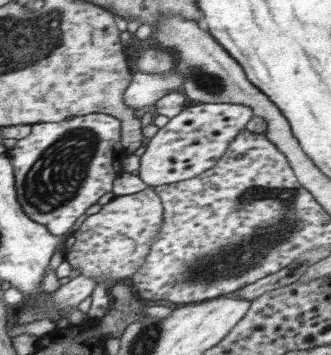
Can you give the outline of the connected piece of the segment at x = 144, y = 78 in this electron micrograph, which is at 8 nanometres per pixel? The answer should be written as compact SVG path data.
M175 69L153 74L137 70L132 73L132 80L125 90L123 100L135 110L146 105L155 105L169 91L181 90L181 83L183 78Z

